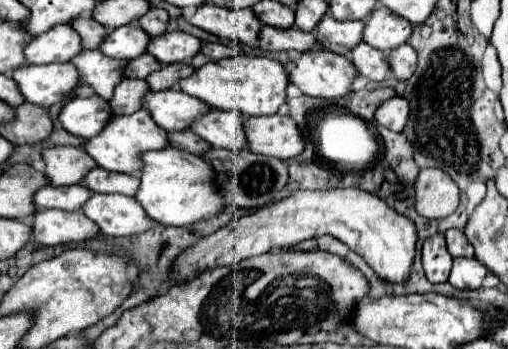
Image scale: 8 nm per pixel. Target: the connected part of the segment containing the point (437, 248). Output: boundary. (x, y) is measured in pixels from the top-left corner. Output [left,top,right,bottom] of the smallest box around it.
[423,235,451,283]

